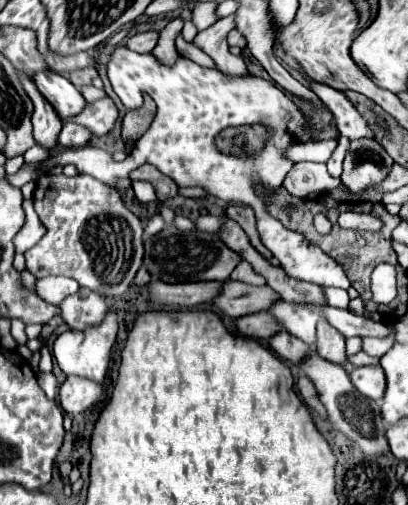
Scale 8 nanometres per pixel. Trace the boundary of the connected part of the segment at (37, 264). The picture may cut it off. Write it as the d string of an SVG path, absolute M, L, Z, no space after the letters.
M43 173L35 181L33 203L35 203L35 211L39 215L41 223L45 225L47 233L35 247L25 251L27 271L31 271L37 279L47 277L47 275L71 277L81 287L87 287L95 293L103 293L105 297L117 297L129 289L135 273L143 265L143 241L141 241L143 227L141 227L141 219L135 217L125 207L123 199L115 191L115 187L105 185L105 183L97 181L95 177L83 175L83 173L79 173L75 177L67 177L63 173L61 175Z

